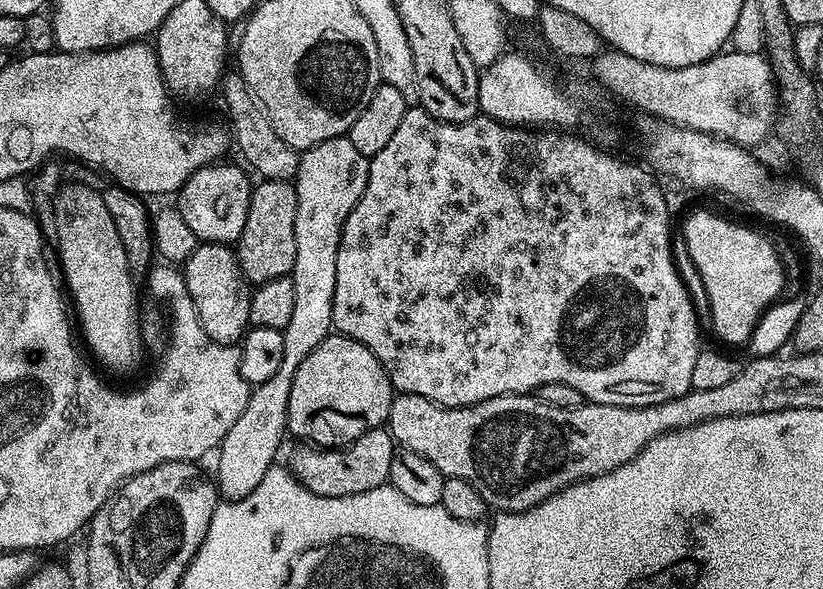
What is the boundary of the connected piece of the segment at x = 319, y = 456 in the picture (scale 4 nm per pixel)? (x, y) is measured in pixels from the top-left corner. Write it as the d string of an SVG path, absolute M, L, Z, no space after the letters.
M383 427L371 428L361 431L355 443L343 449L300 446L292 456L290 470L305 488L322 497L342 498L350 493L366 494L366 490L376 489L389 481L388 464L394 461L397 449Z

